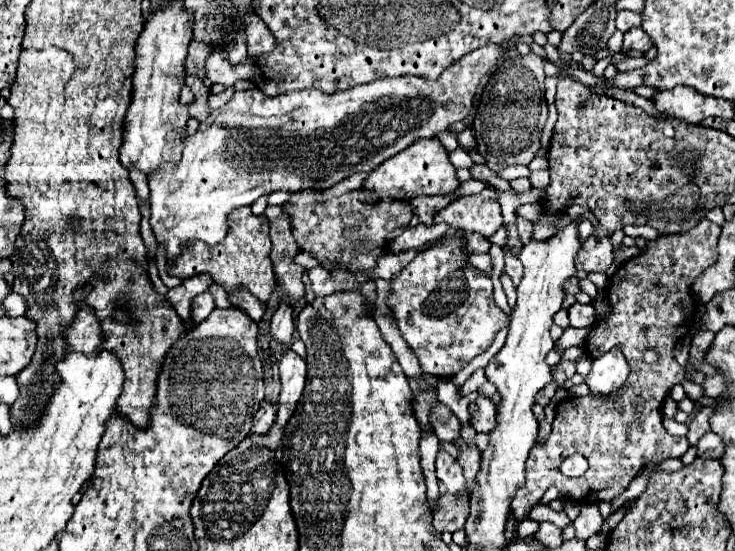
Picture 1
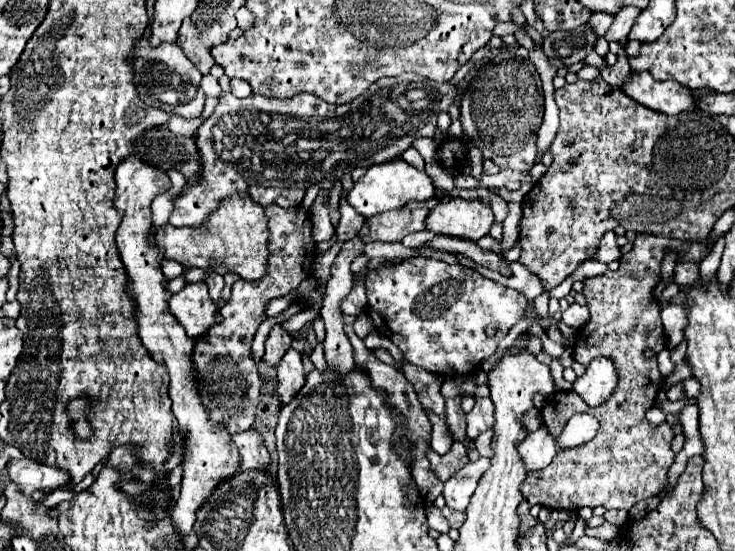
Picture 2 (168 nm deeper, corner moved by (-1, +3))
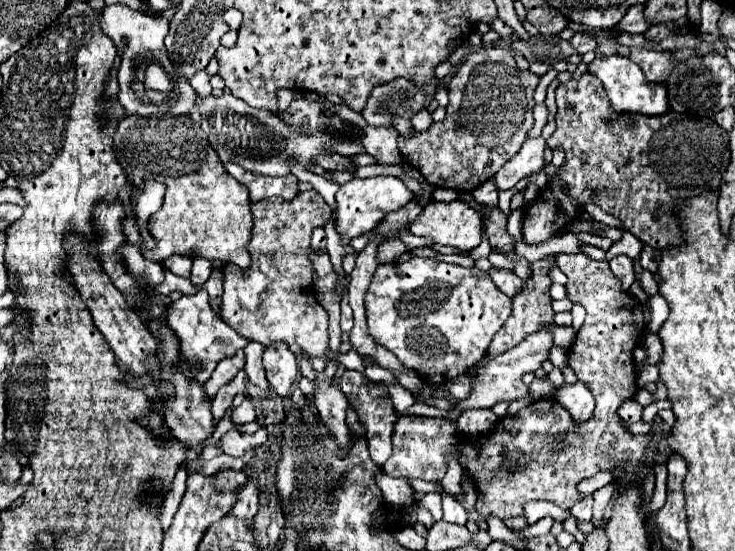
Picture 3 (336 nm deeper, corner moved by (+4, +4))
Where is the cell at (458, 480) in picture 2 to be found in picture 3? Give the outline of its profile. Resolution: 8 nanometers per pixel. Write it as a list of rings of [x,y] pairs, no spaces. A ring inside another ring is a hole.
[[[442,494],[442,506],[444,506],[444,522],[450,524],[460,524],[464,526],[468,522],[466,510],[462,508],[462,504],[458,504],[458,500],[452,494]]]

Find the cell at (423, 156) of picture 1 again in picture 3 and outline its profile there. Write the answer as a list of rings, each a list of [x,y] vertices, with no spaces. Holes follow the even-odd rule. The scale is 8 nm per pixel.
[[[376,176],[376,178],[364,178],[364,180],[352,178],[346,184],[342,184],[340,190],[336,192],[336,220],[334,220],[334,226],[342,244],[348,246],[352,238],[374,230],[388,212],[400,210],[410,202],[410,198],[412,198],[410,190],[404,186],[402,180],[394,176]]]

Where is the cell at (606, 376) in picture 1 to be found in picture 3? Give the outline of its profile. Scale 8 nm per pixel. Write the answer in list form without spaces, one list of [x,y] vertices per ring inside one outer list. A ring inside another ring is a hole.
[[[582,382],[564,384],[564,386],[556,392],[554,400],[570,412],[570,416],[574,418],[576,424],[586,422],[586,420],[592,416],[594,398],[592,398],[590,390],[588,390]]]

